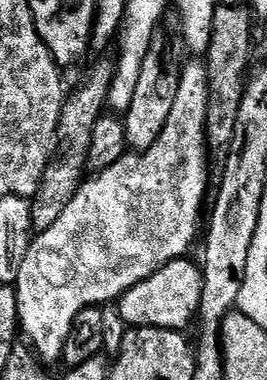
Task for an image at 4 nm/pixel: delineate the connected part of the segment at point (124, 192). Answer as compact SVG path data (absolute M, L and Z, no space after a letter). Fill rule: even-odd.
M193 61L184 69L183 75L178 76L179 92L173 101L173 113L169 113L169 121L165 129L161 129L161 137L153 141L153 145L142 153L128 153L117 161L117 165L109 165L109 169L98 172L94 177L88 178L83 186L79 188L77 197L69 201L69 206L65 208L65 213L49 229L38 232L32 238L31 249L28 251L25 261L19 270L19 281L17 290L19 293L19 326L26 342L33 348L35 354L44 364L59 363L63 358L63 350L67 345L67 339L74 328L75 318L86 307L99 307L100 305L110 304L118 300L127 290L133 289L139 282L145 281L151 275L161 270L167 263L174 259L184 258L188 254L187 250L195 243L195 234L200 234L199 218L204 218L203 198L207 195L207 167L209 168L209 156L206 141L206 110L209 109L210 85L207 82L207 69L202 62Z

